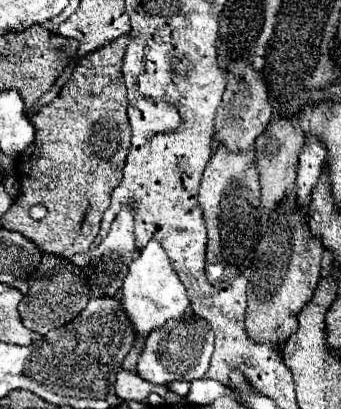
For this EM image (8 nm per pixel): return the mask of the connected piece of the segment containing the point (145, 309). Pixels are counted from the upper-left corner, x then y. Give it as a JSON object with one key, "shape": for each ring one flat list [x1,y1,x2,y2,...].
{"shape":[[150,240,148,246,140,252,140,256,130,264,118,302,120,302,120,310,132,322,134,334,140,338,146,338,152,330,158,330,160,326,164,326,166,320,176,320,186,312,190,304,186,298,186,290,178,280,176,272,172,270,166,252,160,248,156,240,154,242]]}

